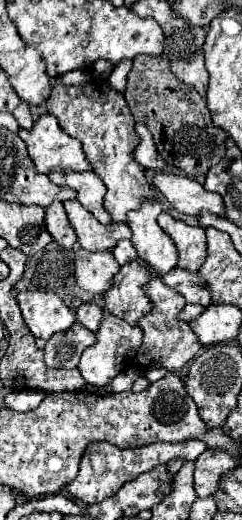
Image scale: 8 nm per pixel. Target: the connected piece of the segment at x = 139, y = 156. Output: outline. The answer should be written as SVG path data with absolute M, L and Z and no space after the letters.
M136 123L136 135L140 137L140 143L134 147L134 159L136 163L140 163L146 169L156 169L162 171L166 167L166 163L160 159L152 135L148 131L148 127L144 123Z

